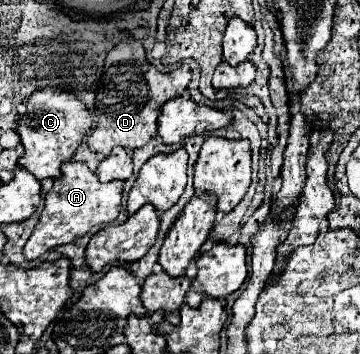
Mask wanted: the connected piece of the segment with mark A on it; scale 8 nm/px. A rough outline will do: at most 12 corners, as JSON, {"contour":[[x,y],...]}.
{"contour":[[64,162],[24,246],[34,260],[116,220],[122,180]]}

